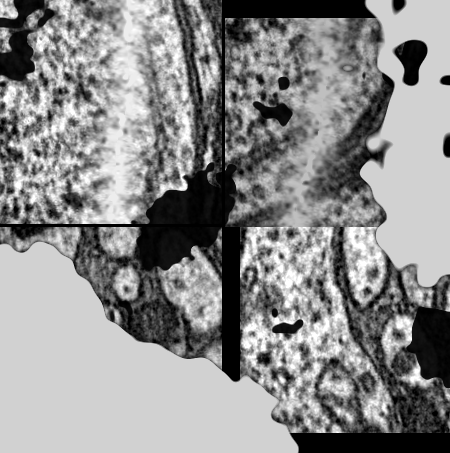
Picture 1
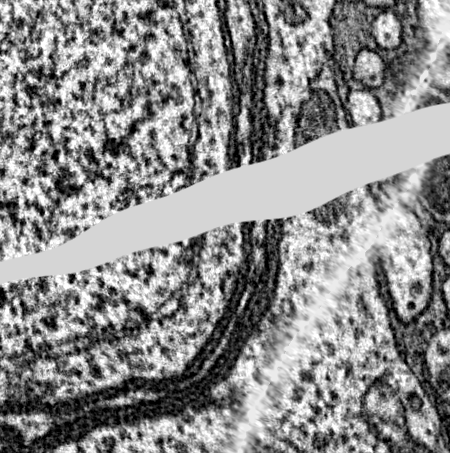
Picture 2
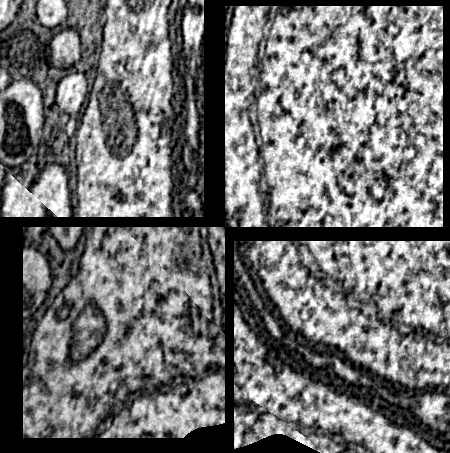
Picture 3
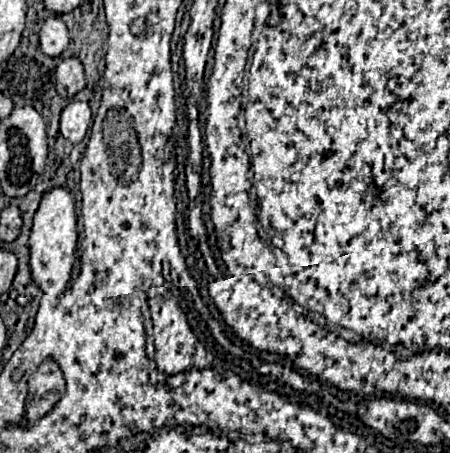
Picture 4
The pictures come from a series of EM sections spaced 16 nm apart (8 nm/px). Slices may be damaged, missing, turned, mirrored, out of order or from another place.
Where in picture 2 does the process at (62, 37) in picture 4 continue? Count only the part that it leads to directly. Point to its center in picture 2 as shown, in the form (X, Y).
(386, 28)

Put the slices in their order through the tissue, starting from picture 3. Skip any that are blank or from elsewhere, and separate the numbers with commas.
3, 4, 1, 2

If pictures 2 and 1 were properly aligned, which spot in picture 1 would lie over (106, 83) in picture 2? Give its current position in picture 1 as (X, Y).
(70, 142)

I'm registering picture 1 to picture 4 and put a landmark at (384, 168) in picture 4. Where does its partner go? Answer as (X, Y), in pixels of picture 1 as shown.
(14, 212)

